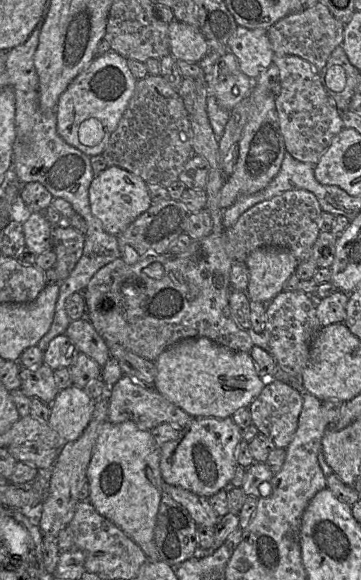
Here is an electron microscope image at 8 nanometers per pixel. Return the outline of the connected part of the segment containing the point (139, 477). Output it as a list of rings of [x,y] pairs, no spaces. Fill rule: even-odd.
[[[131,421],[104,422],[87,468],[89,502],[96,511],[119,527],[150,561],[160,561],[154,541],[156,518],[163,496],[160,447],[150,431],[140,430]]]

